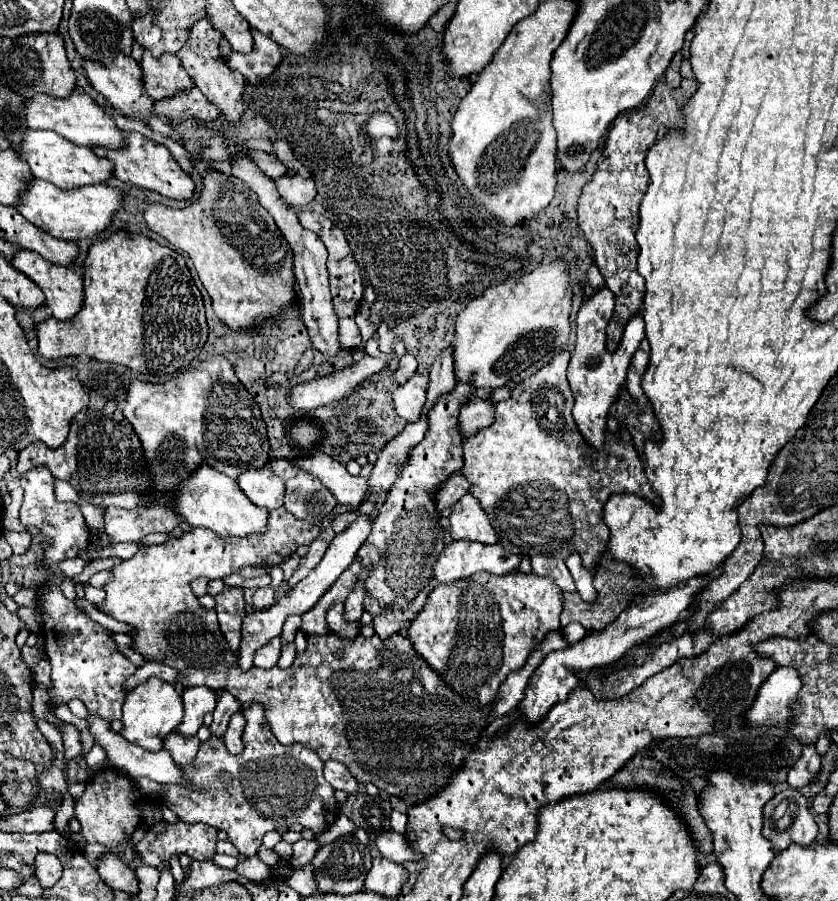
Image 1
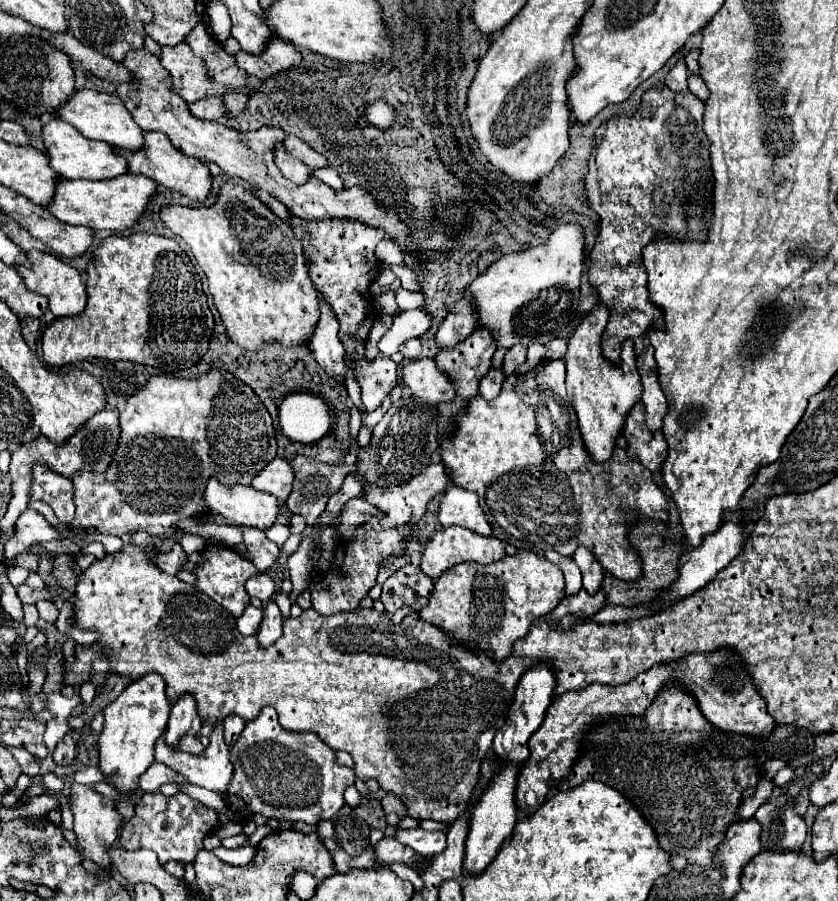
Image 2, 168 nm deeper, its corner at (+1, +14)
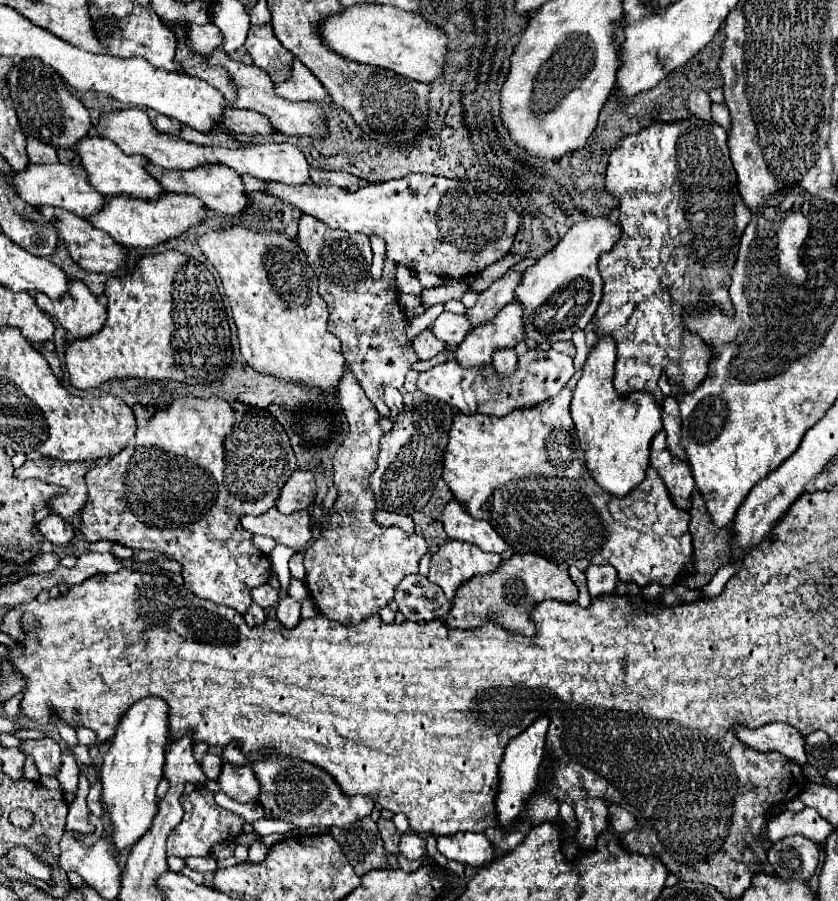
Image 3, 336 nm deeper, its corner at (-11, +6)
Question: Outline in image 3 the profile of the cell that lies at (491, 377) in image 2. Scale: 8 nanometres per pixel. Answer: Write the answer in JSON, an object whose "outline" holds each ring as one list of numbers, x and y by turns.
{"outline":[[495,350,493,366,501,374,513,374,517,368,517,352,515,350]]}

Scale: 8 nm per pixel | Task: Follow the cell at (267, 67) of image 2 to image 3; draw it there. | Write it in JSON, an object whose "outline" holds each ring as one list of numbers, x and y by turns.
{"outline":[[297,58,293,62,293,76,287,82,275,84,275,92,291,102,327,102,327,92,323,84]]}

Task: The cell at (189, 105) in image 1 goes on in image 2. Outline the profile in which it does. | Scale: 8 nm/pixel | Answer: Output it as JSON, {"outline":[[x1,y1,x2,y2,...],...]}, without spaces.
{"outline":[[219,96,201,98,197,104,195,102,189,104,189,110,193,112,195,118,201,118,201,120,217,120,227,114,227,108,223,106,223,100]]}

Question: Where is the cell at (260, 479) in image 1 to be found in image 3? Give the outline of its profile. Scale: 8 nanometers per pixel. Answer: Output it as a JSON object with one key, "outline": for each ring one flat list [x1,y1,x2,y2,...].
{"outline":[[295,470,285,488,281,490,281,496,277,500,277,510,283,514,293,514,297,510,305,510,313,504,317,496,315,478,311,472]]}

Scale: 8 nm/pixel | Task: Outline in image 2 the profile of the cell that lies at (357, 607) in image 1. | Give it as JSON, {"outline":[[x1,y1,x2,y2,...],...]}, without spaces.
{"outline":[[431,462,427,468,423,468,423,472,419,472,419,476,403,482,403,486,387,486,387,490,379,490,379,486,367,486,367,490,363,490,363,498,369,504,373,504,379,512,383,512,383,516,371,518,369,522,361,524,361,528,365,532,371,532,371,530,387,530,387,526,403,526,405,522,413,522,415,518,425,514,431,498,435,494,445,492,451,484,453,484,453,480,451,480,445,464]]}

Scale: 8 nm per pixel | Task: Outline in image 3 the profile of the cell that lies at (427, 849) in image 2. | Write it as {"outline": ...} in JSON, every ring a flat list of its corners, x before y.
{"outline":[[483,832,439,836,437,848,445,858,457,860,457,862,469,864,469,866,483,866,497,856,495,846,487,840,487,836]]}

